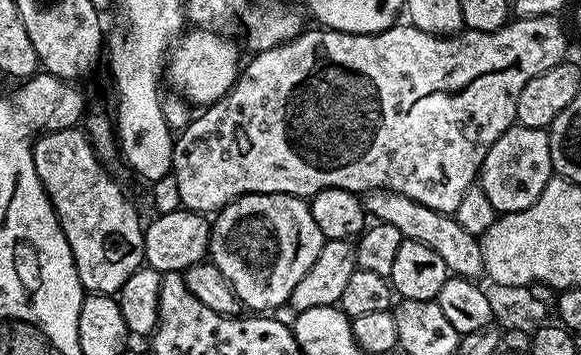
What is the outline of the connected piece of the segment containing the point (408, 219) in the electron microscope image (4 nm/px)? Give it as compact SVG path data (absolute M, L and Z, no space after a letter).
M376 188L375 191L366 193L362 201L363 211L372 221L397 226L397 230L401 230L403 239L421 242L429 246L429 250L437 250L439 257L445 261L448 273L473 281L478 281L484 275L483 245L480 237L469 234L465 226L457 223L454 215L429 210L429 206L421 206L421 202L413 202L413 198L405 198L405 194L397 194L384 188Z

